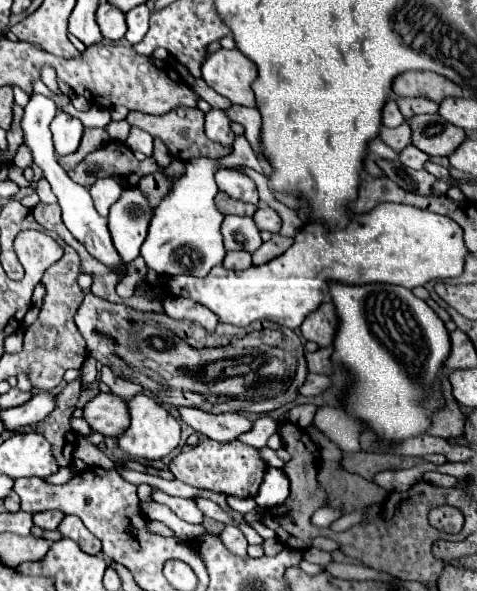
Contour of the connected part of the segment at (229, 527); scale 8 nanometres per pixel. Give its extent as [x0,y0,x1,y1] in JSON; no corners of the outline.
[219,524,247,558]

